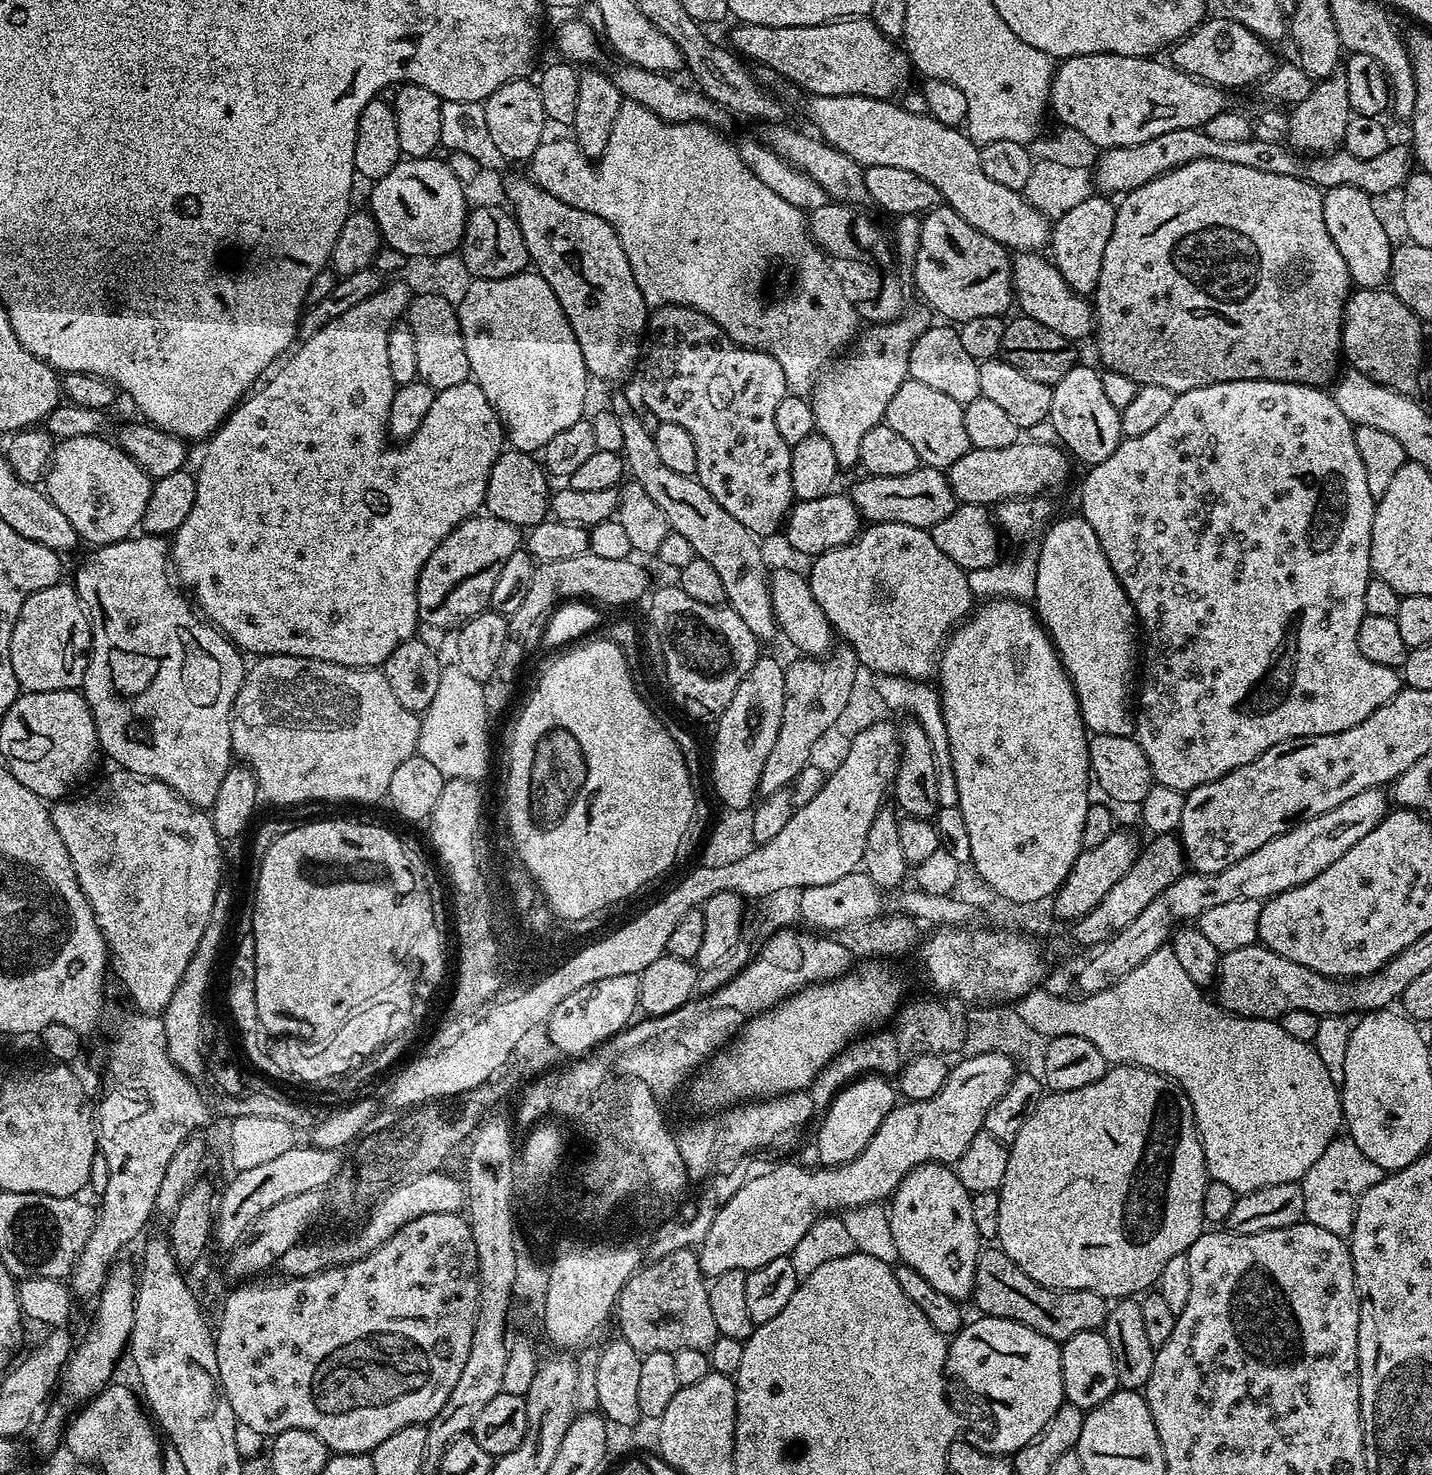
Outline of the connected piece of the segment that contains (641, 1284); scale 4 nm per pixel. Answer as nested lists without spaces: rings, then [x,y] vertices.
[[[679,1248],[637,1268],[620,1288],[614,1320],[620,1323],[622,1339],[641,1354],[678,1350],[707,1352],[721,1335],[718,1326],[714,1326],[714,1313],[710,1311],[708,1284],[700,1269],[700,1258],[692,1248]]]

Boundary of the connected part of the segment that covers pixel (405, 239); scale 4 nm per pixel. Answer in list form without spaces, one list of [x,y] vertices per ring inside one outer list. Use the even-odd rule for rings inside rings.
[[[401,159],[372,188],[370,211],[380,231],[381,241],[407,256],[422,254],[442,256],[455,253],[464,236],[470,203],[464,197],[466,184],[454,174],[443,159]]]

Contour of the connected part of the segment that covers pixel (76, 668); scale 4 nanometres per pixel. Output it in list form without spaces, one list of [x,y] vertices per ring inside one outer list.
[[[61,582],[38,590],[22,602],[22,614],[14,622],[14,634],[10,638],[10,666],[14,666],[14,678],[18,678],[24,692],[53,692],[76,690],[83,685],[84,672],[88,668],[88,653],[92,650],[92,625],[71,583]]]

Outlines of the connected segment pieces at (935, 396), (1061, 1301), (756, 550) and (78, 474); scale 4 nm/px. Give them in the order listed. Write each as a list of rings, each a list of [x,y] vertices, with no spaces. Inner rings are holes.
[[[911,378],[904,380],[894,393],[894,398],[890,398],[883,423],[910,441],[910,446],[914,446],[914,451],[918,453],[920,463],[925,468],[946,470],[972,447],[970,437],[966,434],[964,405]]]
[[[988,1246],[981,1251],[971,1299],[976,1300],[983,1315],[1022,1322],[1022,1326],[1030,1326],[1030,1330],[1038,1330],[1038,1334],[1046,1334],[1046,1338],[1057,1342],[1074,1338],[1074,1334],[1103,1329],[1110,1307],[1105,1297],[1090,1290],[1065,1292],[1034,1282],[1034,1278],[1023,1272],[998,1246]]]
[[[622,419],[622,455],[627,475],[650,494],[668,519],[669,529],[682,534],[693,546],[695,555],[714,566],[718,578],[722,578],[727,607],[733,608],[738,618],[746,622],[750,634],[754,634],[757,640],[767,642],[777,639],[778,629],[768,589],[770,568],[764,565],[764,552],[760,549],[761,541],[757,536],[742,526],[738,518],[726,514],[726,510],[714,502],[699,480],[677,474],[662,463],[649,425],[640,420]]]
[[[103,435],[66,438],[53,447],[51,460],[43,475],[44,493],[66,514],[77,537],[88,546],[127,540],[140,528],[140,519],[150,500],[153,477],[145,472],[115,443]]]

